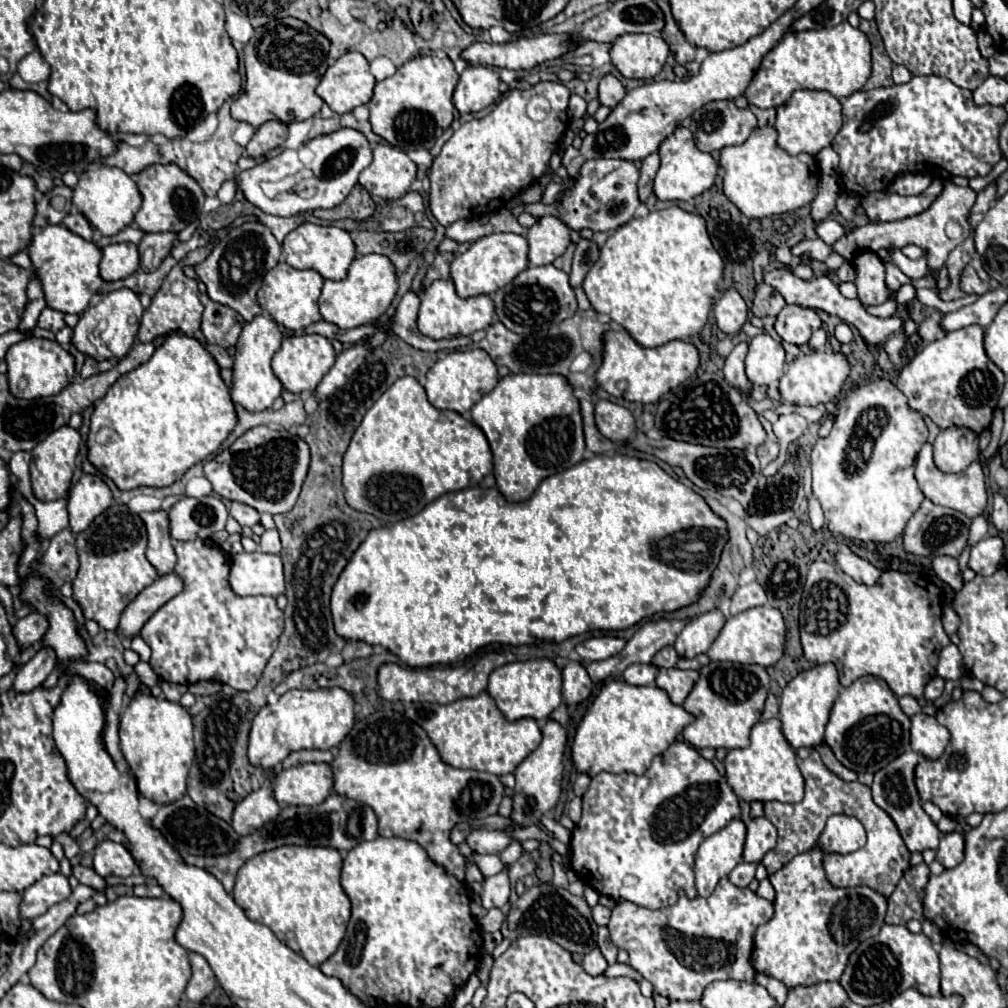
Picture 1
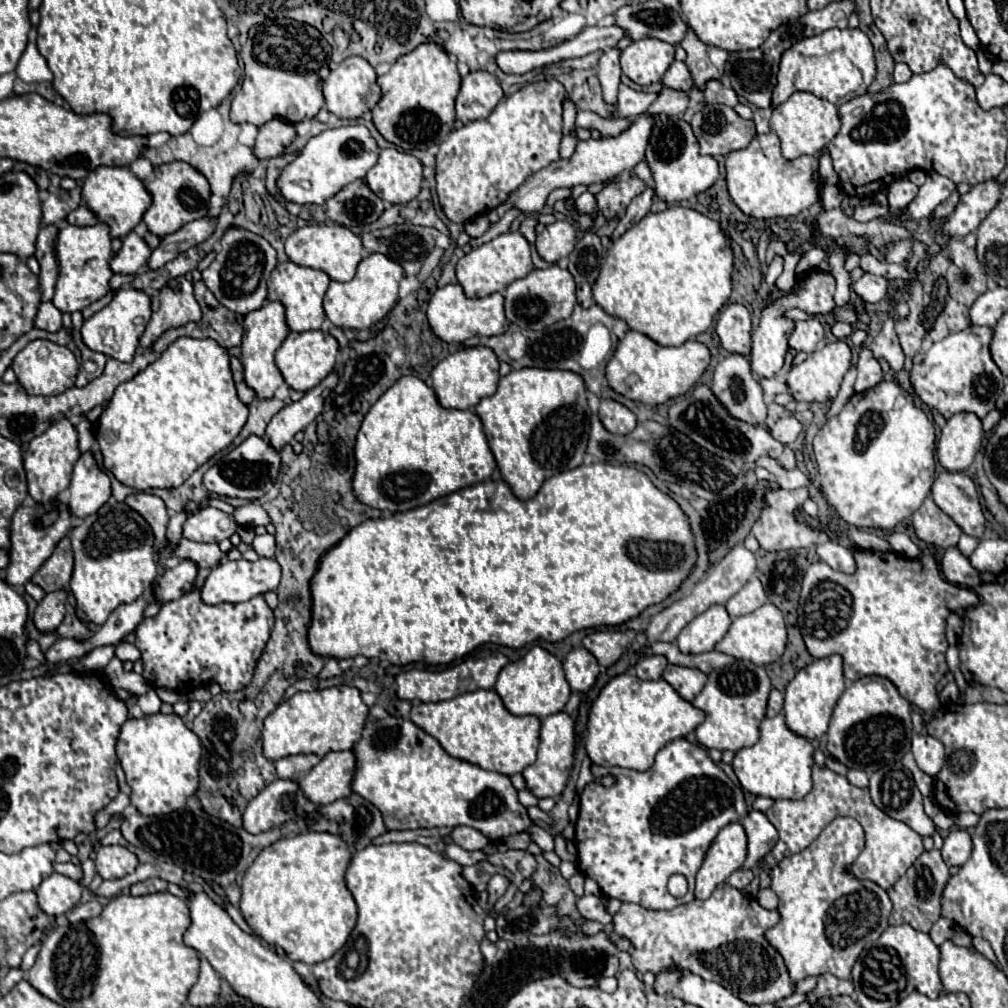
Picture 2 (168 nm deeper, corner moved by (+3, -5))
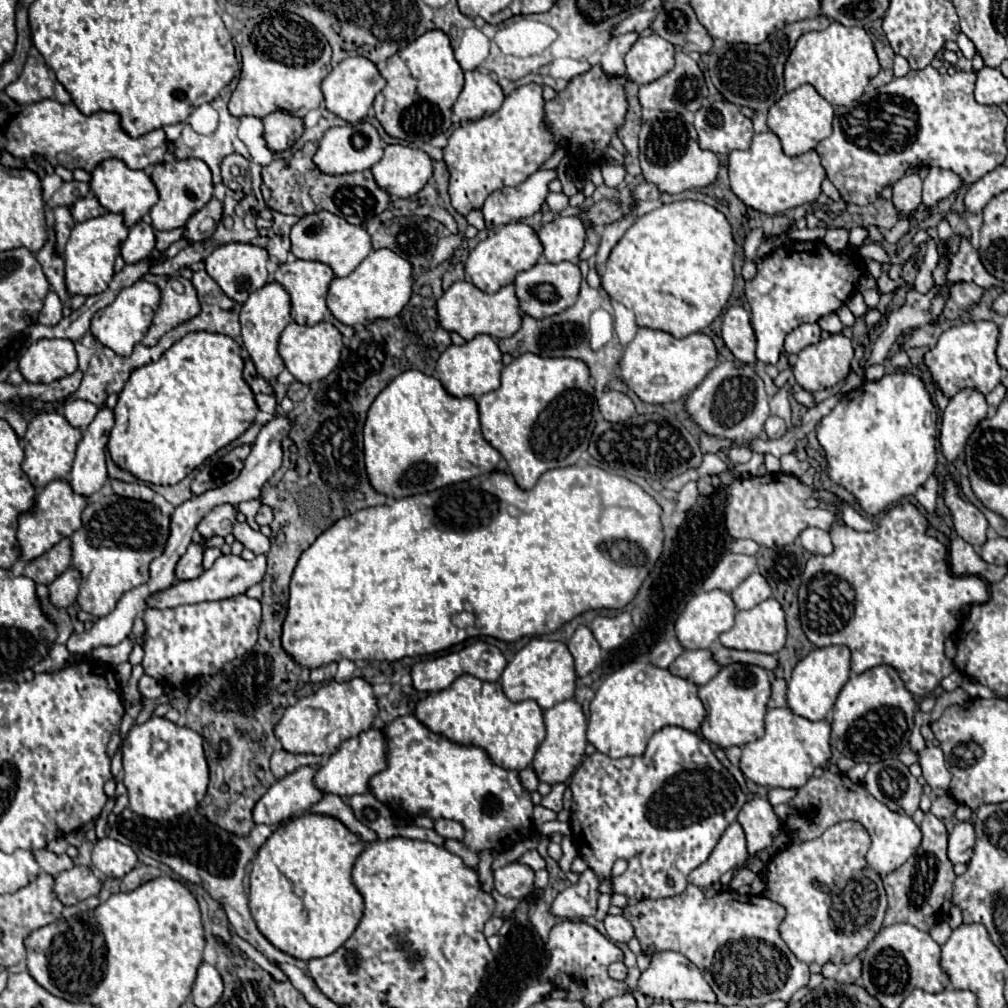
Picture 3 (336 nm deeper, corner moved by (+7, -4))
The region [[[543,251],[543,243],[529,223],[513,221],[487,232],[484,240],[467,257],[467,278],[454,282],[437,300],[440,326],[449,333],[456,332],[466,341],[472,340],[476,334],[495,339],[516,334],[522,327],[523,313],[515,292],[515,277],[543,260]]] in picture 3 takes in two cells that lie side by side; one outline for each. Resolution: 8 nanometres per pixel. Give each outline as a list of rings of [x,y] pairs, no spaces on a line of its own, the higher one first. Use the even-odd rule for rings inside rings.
[[[509,222],[487,232],[484,240],[471,250],[465,263],[466,277],[483,292],[493,294],[508,284],[514,284],[519,272],[529,270],[543,260],[543,251],[543,243],[529,223]]]
[[[468,278],[454,282],[437,300],[437,313],[440,326],[445,331],[456,332],[466,341],[472,340],[476,334],[506,339],[516,334],[522,327],[523,313],[514,284],[508,284],[498,292],[489,294],[477,288]]]

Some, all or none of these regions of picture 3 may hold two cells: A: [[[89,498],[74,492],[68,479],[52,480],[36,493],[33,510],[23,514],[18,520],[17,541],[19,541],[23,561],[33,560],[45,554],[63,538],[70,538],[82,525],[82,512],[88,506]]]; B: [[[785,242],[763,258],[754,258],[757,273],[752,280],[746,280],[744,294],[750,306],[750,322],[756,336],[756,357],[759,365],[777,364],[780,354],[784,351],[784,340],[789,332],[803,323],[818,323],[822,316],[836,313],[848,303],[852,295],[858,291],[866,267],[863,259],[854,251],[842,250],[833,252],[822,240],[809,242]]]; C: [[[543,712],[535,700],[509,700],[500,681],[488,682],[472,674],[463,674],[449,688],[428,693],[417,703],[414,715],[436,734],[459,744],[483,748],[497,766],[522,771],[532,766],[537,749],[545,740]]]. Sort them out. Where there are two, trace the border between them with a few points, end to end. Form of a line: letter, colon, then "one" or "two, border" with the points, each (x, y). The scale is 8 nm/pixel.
A: one
B: one
C: one

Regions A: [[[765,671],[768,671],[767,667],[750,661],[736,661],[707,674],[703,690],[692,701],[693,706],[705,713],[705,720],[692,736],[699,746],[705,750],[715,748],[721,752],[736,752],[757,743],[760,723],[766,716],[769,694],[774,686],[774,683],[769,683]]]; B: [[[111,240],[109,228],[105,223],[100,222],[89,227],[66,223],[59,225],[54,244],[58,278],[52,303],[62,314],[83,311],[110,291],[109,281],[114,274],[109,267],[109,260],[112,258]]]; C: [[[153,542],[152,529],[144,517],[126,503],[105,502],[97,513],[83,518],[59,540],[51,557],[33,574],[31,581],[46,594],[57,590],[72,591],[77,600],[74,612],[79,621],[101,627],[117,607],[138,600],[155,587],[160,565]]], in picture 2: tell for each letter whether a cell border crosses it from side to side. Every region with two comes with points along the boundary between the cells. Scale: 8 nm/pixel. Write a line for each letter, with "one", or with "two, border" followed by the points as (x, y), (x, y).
A: one
B: one
C: two, border (67, 535), (73, 553), (73, 570), (69, 579), (70, 589)

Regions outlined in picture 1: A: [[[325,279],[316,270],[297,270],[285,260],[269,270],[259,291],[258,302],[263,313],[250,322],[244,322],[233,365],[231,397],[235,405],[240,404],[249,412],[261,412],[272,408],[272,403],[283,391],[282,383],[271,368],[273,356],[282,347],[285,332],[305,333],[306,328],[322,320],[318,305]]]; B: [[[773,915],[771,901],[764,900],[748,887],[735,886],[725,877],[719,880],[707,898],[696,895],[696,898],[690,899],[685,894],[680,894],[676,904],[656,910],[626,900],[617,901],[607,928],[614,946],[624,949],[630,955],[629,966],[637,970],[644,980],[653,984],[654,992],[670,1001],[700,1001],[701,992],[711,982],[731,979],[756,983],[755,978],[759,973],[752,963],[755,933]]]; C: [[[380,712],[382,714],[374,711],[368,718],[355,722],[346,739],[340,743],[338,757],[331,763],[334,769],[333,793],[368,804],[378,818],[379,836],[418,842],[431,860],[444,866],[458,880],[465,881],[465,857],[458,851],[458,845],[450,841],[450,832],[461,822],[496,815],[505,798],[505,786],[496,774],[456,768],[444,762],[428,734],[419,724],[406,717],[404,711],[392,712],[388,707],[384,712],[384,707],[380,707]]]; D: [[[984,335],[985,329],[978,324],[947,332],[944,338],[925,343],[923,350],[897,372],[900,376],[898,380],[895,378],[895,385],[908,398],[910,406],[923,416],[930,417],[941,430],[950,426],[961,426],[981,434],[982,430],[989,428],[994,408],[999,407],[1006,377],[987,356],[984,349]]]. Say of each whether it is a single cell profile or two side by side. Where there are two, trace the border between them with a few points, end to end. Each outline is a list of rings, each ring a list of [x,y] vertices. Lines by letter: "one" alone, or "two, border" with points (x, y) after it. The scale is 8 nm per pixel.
A: two, border (263, 313), (267, 313), (284, 332)
B: one
C: one
D: one

